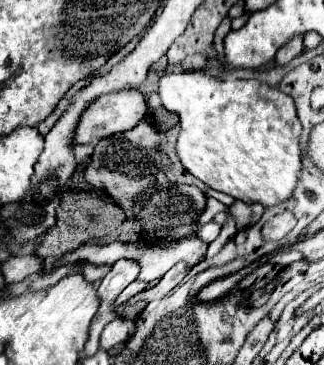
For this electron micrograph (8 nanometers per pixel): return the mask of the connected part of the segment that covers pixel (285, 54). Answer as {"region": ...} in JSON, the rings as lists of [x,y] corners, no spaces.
{"region":[[[295,35],[295,37],[291,37],[291,39],[277,51],[275,61],[277,61],[277,65],[285,65],[285,63],[289,63],[295,55],[299,55],[301,51],[303,51],[303,35],[301,35],[301,37]]]}

